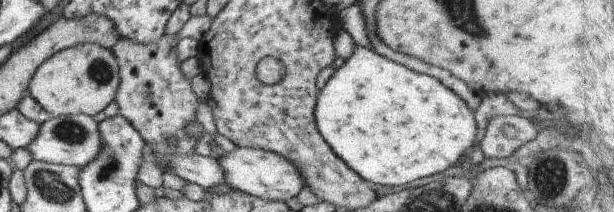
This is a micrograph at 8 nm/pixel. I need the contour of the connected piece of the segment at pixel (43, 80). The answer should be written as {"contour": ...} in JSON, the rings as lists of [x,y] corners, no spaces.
{"contour":[[[77,43],[57,51],[32,74],[26,94],[50,116],[89,115],[101,112],[116,96],[118,64],[109,49],[95,43]]]}

